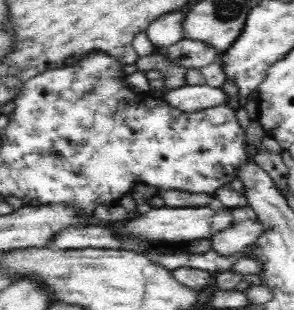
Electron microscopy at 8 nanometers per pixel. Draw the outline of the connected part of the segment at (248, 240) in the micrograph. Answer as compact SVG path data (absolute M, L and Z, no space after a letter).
M259 219L234 221L227 229L218 231L211 236L211 249L220 256L230 256L242 252L264 231L264 225Z

